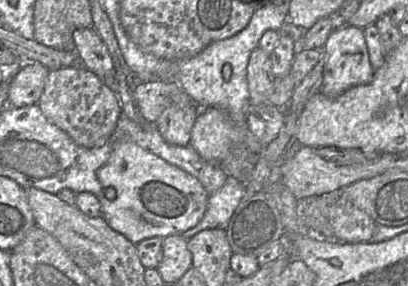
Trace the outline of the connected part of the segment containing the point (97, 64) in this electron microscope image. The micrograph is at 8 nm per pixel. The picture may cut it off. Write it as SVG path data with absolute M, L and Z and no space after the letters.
M77 28L72 37L80 64L99 77L114 69L111 55L95 28Z

